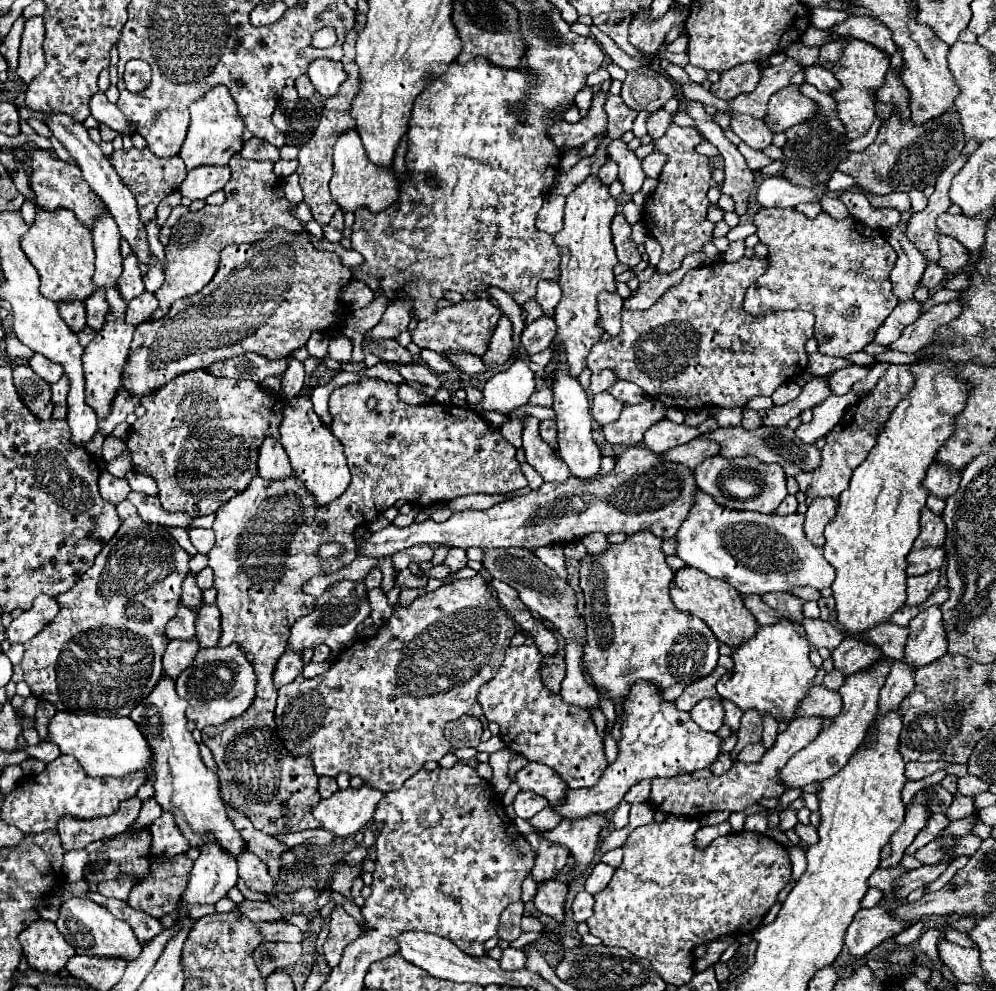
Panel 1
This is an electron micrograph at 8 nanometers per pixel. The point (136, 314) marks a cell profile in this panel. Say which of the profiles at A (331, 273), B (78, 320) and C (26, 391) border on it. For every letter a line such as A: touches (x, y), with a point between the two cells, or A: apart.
A: touches (142, 323)
B: apart
C: apart

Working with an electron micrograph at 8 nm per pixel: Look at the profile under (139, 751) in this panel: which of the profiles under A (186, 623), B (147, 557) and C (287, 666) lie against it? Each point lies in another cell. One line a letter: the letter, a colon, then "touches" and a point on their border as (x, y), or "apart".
A: apart
B: touches (93, 714)
C: apart

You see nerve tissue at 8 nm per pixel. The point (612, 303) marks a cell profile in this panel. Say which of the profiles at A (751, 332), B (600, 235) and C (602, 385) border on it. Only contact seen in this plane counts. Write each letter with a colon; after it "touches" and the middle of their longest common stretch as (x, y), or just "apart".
A: touches (620, 323)
B: touches (597, 308)
C: apart

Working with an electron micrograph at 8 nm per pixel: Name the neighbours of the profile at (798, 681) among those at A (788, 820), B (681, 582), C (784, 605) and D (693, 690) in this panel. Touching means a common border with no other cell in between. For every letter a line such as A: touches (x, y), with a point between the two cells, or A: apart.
A: apart
B: touches (749, 639)
C: touches (792, 620)
D: touches (716, 682)

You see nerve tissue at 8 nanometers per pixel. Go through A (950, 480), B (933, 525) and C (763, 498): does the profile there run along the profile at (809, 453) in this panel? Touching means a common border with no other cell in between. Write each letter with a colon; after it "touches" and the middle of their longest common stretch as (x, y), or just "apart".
A: apart
B: apart
C: touches (759, 460)

